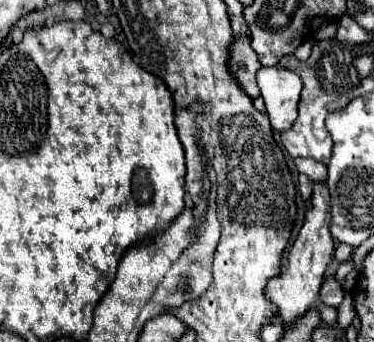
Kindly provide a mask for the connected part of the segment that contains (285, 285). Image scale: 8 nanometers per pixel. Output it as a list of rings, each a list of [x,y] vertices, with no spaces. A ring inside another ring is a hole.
[[[319,180],[319,182],[313,182],[311,206],[305,214],[305,224],[299,230],[299,236],[289,250],[287,270],[281,272],[275,280],[269,280],[269,284],[267,284],[267,298],[279,308],[279,316],[283,318],[285,326],[295,322],[299,316],[303,316],[307,312],[307,308],[311,308],[319,302],[319,288],[323,282],[323,272],[331,262],[333,248],[335,248],[331,232],[329,232],[329,224],[331,224],[329,192],[325,186],[325,180]]]

